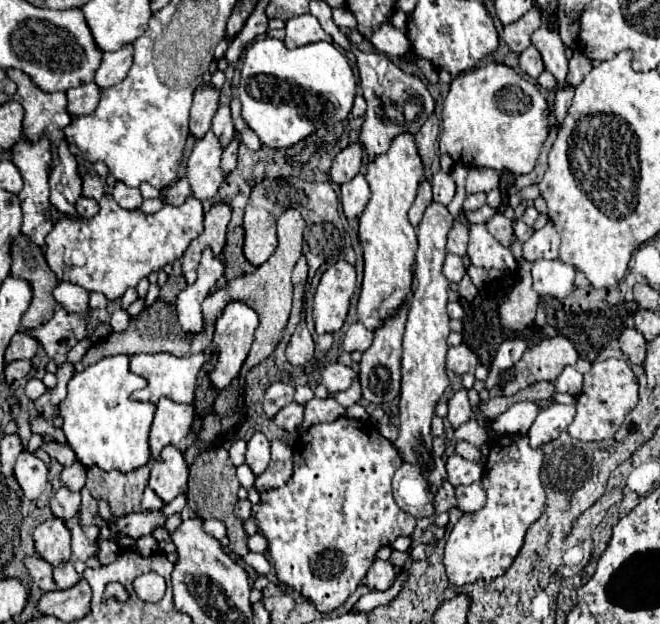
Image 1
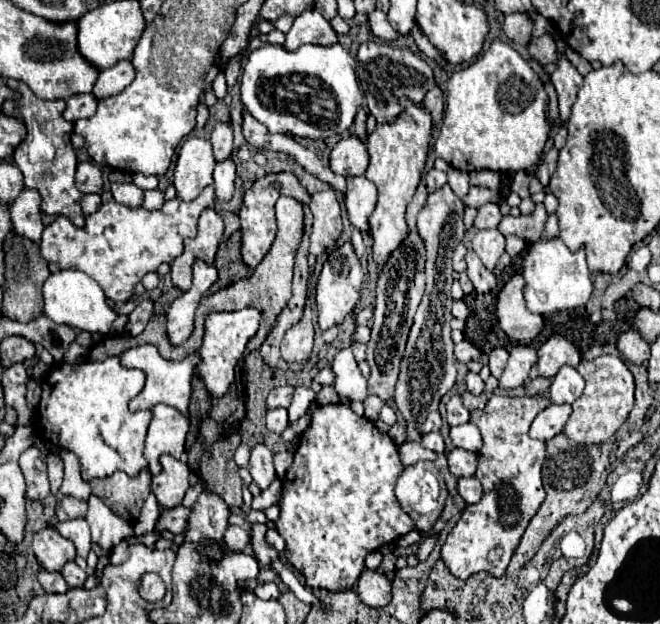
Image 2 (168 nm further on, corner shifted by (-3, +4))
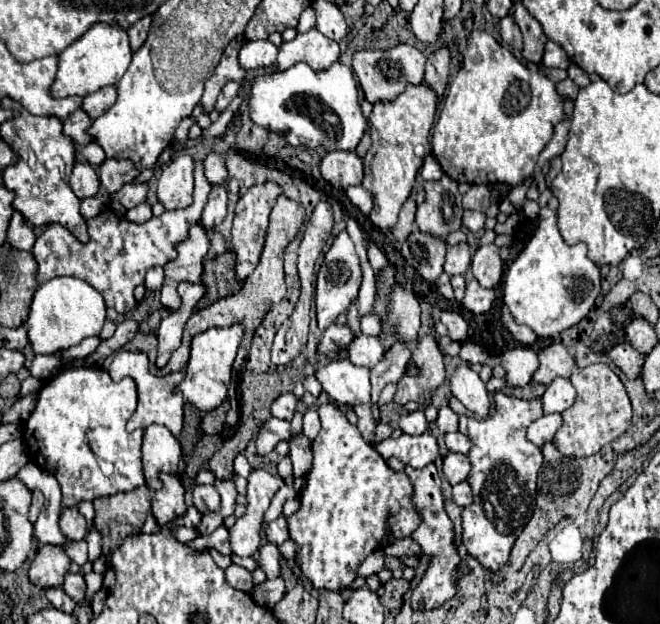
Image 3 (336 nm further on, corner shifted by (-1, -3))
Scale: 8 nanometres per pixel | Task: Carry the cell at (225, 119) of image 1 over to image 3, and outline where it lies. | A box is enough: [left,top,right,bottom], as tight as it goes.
[205,153,227,185]

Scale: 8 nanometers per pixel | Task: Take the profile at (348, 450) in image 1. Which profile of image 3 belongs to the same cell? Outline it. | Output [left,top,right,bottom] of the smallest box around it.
[289,401,421,591]

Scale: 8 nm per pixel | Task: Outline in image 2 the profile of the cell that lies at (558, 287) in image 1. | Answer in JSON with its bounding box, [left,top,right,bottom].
[523,238,593,314]

